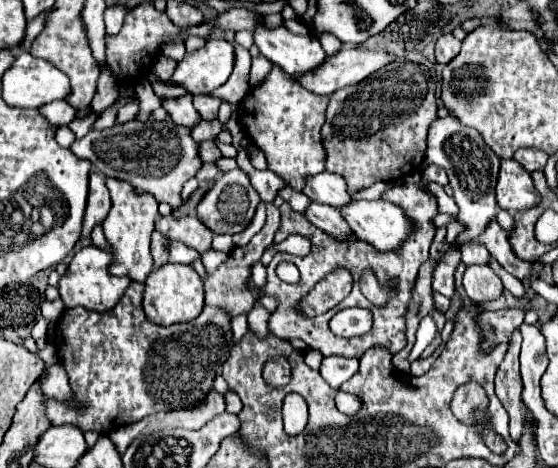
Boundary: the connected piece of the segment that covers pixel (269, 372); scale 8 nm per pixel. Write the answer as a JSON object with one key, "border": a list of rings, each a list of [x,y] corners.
{"border":[[[277,356],[262,366],[262,378],[270,388],[282,388],[291,379],[291,368],[286,358]]]}

